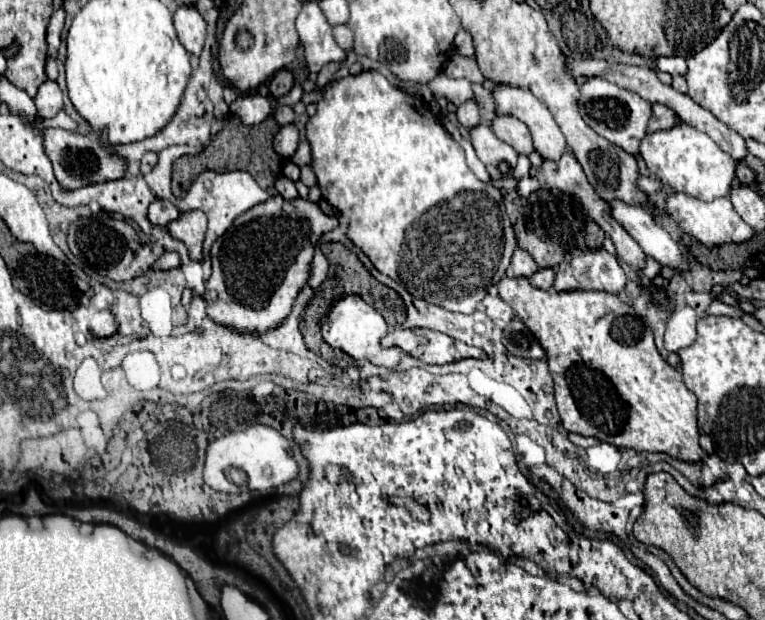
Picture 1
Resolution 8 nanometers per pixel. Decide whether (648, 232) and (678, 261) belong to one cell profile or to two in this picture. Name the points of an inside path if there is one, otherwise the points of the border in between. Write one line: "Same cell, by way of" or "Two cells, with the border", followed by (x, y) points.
Same cell, by way of (667, 243)

